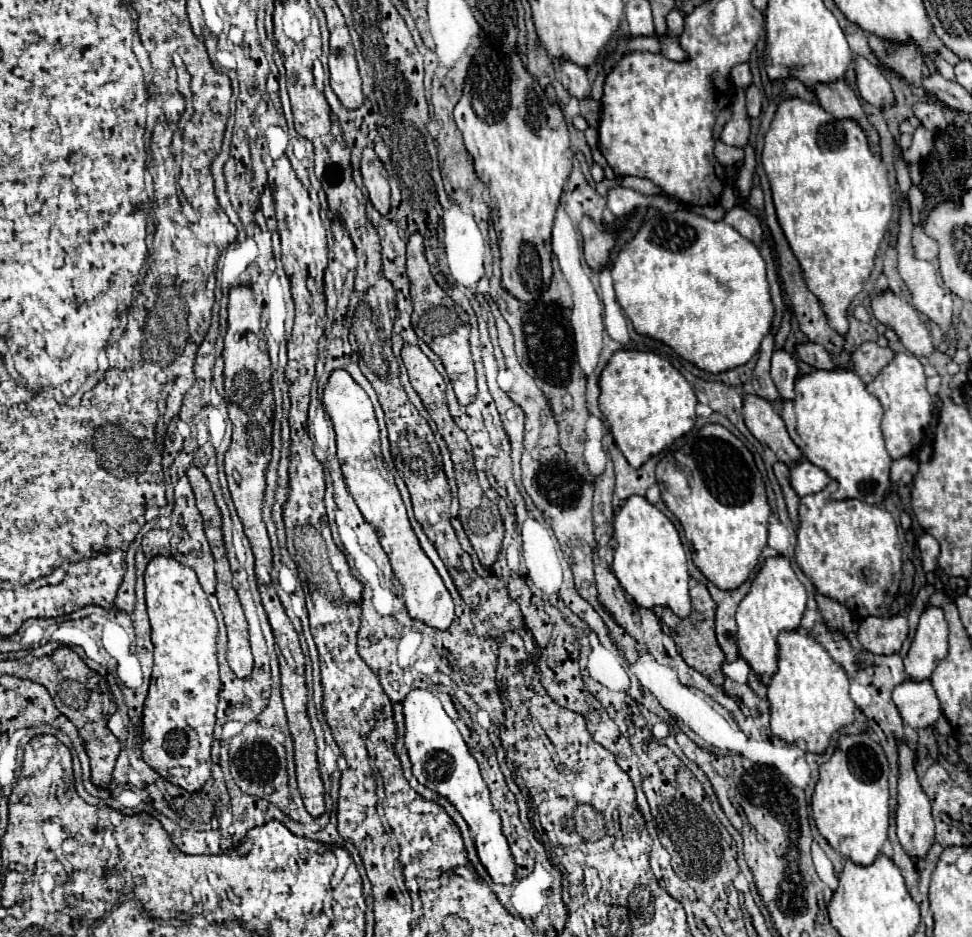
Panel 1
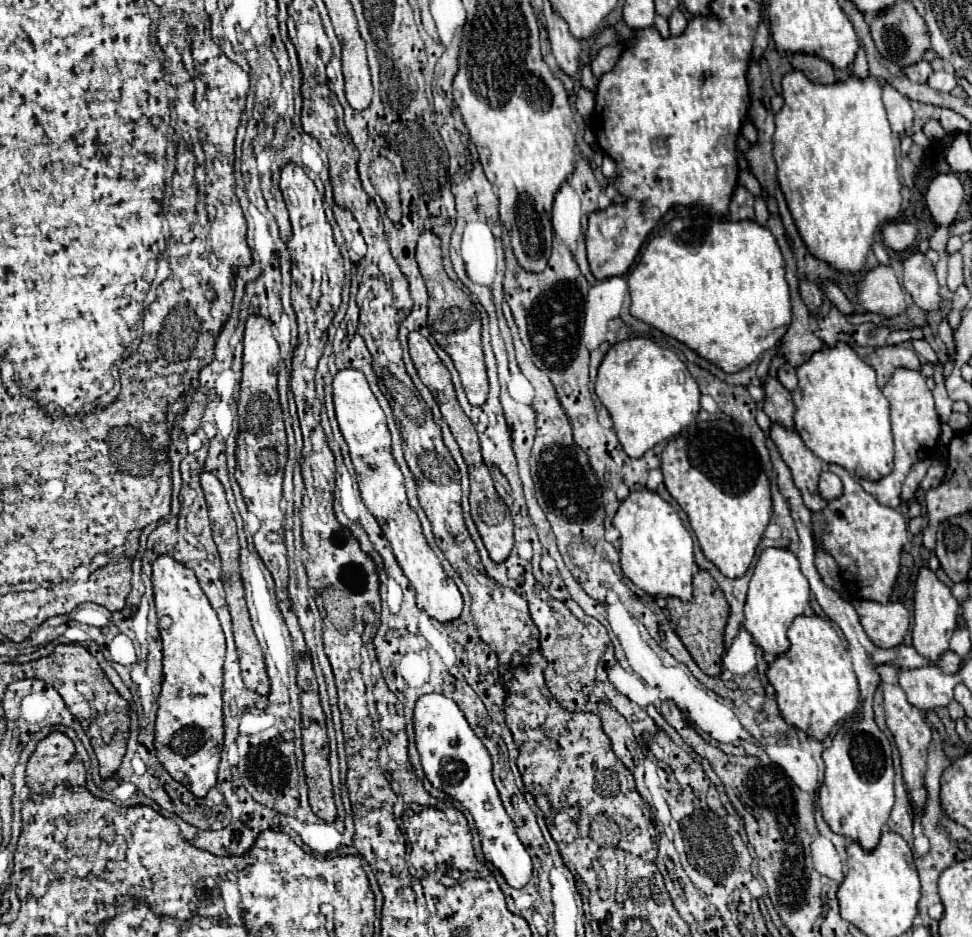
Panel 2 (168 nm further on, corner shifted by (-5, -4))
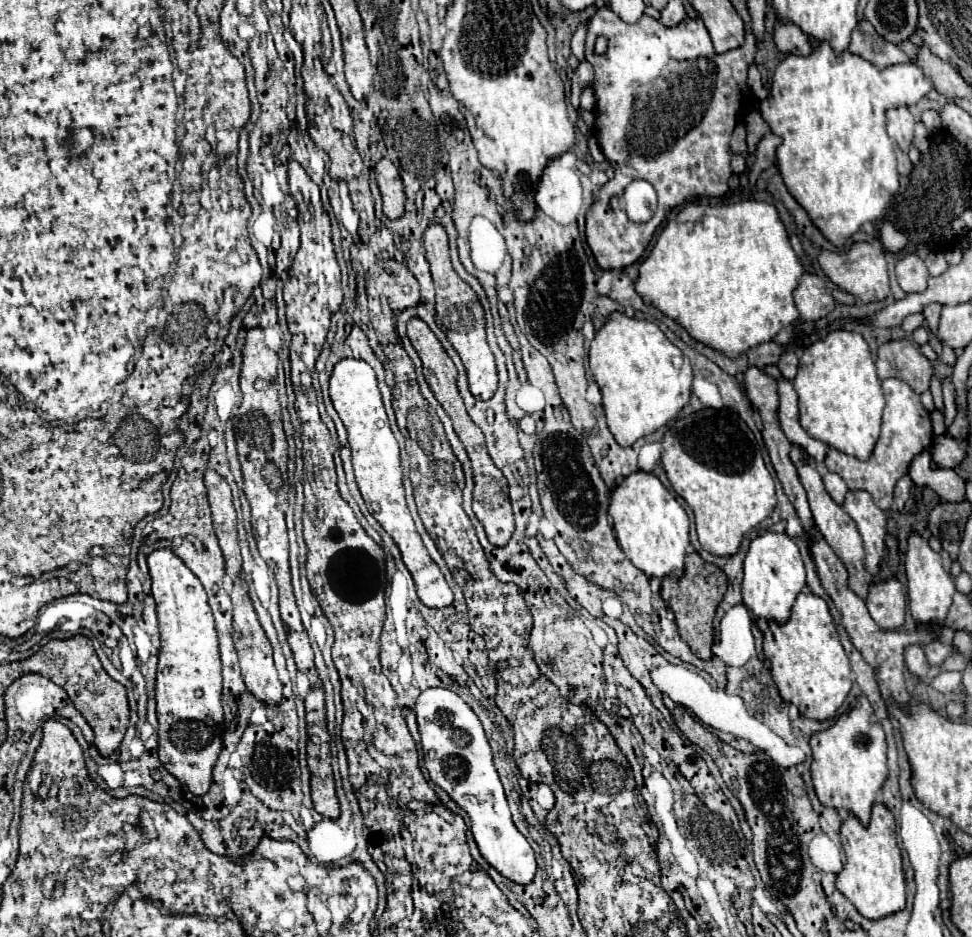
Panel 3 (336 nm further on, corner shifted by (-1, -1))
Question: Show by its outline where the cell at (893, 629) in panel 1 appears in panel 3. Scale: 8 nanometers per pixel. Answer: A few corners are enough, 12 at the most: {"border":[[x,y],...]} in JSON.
{"border":[[873,582],[865,604],[879,628],[905,620],[905,586]]}

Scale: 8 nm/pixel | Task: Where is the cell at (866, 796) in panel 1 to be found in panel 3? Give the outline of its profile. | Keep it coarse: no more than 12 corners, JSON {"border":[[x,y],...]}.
{"border":[[859,696],[811,736],[819,800],[867,826],[885,732]]}

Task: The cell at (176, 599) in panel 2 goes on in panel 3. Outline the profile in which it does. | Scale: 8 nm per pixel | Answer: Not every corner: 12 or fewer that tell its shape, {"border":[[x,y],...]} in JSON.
{"border":[[147,556],[161,628],[159,760],[195,796],[223,746],[201,580]]}

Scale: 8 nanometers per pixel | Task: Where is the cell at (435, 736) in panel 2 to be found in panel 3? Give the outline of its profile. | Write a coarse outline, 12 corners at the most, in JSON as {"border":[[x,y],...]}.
{"border":[[427,688],[417,724],[431,780],[515,884],[537,872],[471,706]]}

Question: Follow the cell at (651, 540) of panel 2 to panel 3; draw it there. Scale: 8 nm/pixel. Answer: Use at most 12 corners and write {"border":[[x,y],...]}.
{"border":[[653,472],[629,474],[609,514],[625,556],[679,578],[689,516]]}

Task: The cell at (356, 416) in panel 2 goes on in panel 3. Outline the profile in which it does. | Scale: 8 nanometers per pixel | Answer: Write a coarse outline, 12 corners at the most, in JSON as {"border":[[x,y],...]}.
{"border":[[355,358],[329,396],[369,512],[401,550],[419,600],[453,602],[403,490],[377,376]]}

